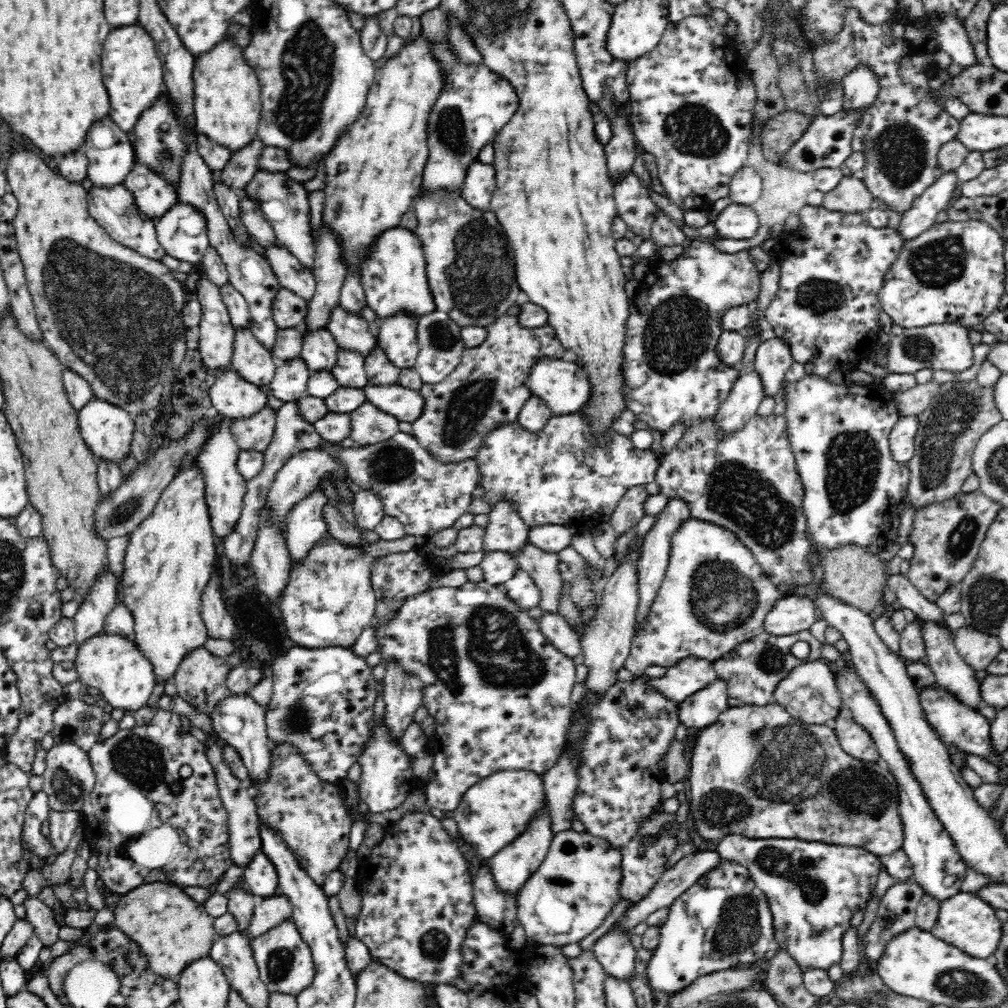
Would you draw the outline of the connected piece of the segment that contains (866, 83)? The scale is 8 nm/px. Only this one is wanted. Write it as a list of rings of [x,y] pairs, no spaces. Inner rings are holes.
[[[856,64],[841,78],[844,89],[843,108],[864,108],[870,106],[880,90],[877,72],[869,64]]]

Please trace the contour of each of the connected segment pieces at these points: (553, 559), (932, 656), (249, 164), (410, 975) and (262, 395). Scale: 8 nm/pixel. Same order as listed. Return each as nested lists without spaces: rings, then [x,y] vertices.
[[[528,544],[516,559],[519,568],[528,572],[540,589],[540,608],[546,613],[560,615],[559,602],[562,598],[563,582],[567,576],[559,569],[559,553],[547,553],[533,544]]]
[[[927,619],[921,622],[921,636],[925,644],[925,663],[935,674],[936,683],[950,693],[954,693],[960,702],[970,708],[976,709],[983,699],[980,695],[980,684],[976,678],[976,671],[972,669],[961,657],[954,643],[954,631],[944,623],[934,623]]]
[[[256,137],[248,148],[231,154],[226,168],[217,175],[218,181],[235,192],[244,190],[256,175],[258,158],[264,148],[264,144]]]
[[[420,811],[407,814],[398,822],[387,827],[387,831],[388,833],[384,834],[381,842],[370,849],[370,854],[360,860],[361,864],[356,880],[362,896],[362,908],[355,922],[354,936],[368,947],[371,958],[374,961],[388,967],[396,975],[403,976],[408,980],[414,979],[416,982],[421,982],[428,986],[431,982],[435,982],[434,984],[450,985],[450,980],[454,976],[458,976],[458,972],[460,972],[458,968],[460,968],[460,962],[462,962],[462,953],[460,953],[460,950],[464,942],[464,936],[467,935],[468,929],[478,921],[475,905],[473,904],[473,881],[468,862],[464,859],[460,849],[458,849],[457,841],[442,827],[442,816],[437,812]]]
[[[232,367],[218,371],[209,388],[213,411],[228,419],[249,419],[267,405],[268,394],[242,379]]]

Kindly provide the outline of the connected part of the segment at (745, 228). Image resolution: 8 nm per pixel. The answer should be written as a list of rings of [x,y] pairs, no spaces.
[[[730,204],[712,220],[715,234],[723,239],[748,240],[757,235],[759,219],[751,206]]]

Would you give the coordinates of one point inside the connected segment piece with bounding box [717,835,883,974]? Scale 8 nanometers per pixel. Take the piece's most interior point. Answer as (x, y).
(813, 889)

